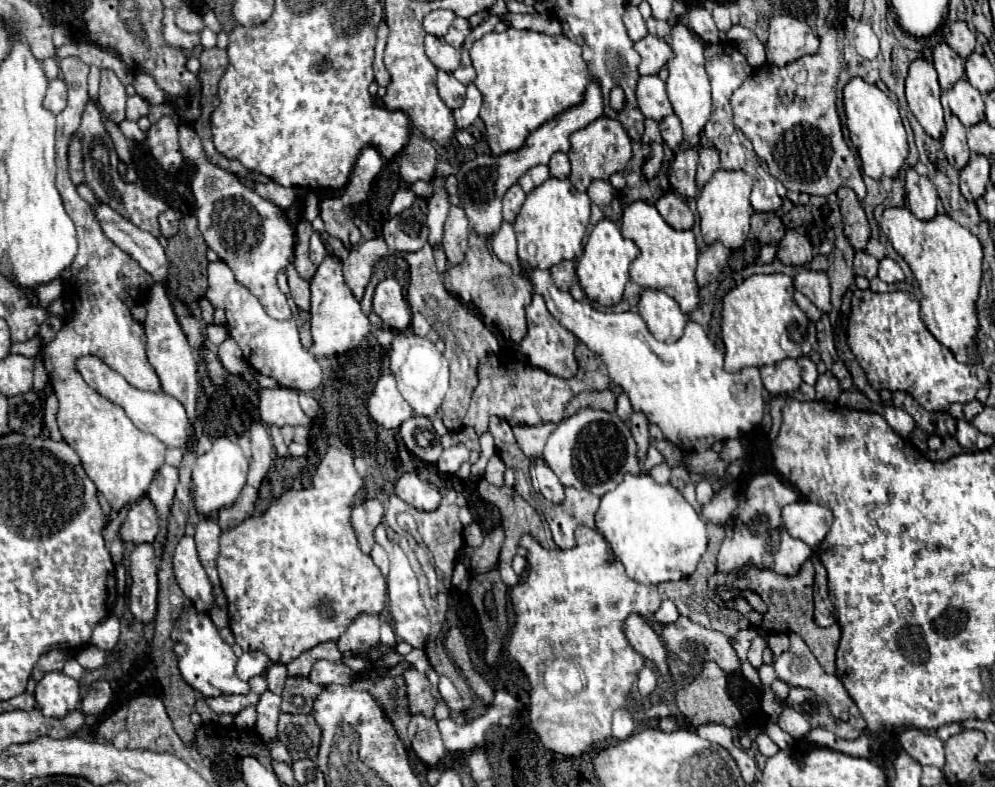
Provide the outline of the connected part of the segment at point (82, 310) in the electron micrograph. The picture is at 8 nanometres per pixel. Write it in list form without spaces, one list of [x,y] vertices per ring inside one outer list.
[[[62,58],[60,70],[68,86],[68,106],[58,114],[56,122],[56,188],[62,196],[68,216],[76,224],[80,246],[74,262],[70,264],[72,276],[64,282],[62,292],[64,298],[72,300],[72,314],[66,318],[56,338],[44,346],[44,366],[52,378],[52,386],[60,402],[60,434],[78,452],[82,468],[96,484],[98,492],[108,500],[110,508],[118,512],[126,504],[140,500],[146,494],[154,472],[164,464],[166,446],[160,444],[156,436],[138,430],[118,404],[112,404],[108,398],[90,388],[78,374],[74,360],[84,354],[94,354],[114,372],[124,376],[130,386],[138,390],[160,392],[160,380],[146,358],[144,328],[142,324],[134,322],[130,314],[130,306],[136,306],[136,300],[144,298],[142,290],[150,290],[154,280],[126,252],[122,252],[112,240],[104,236],[100,224],[94,218],[92,206],[78,196],[76,186],[68,178],[68,142],[70,136],[78,130],[82,110],[88,102],[88,64],[78,58]]]

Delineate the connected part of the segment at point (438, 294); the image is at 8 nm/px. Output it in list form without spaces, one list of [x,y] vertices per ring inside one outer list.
[[[426,242],[418,252],[412,254],[404,254],[404,260],[410,266],[410,284],[408,284],[408,304],[414,312],[420,312],[422,316],[428,318],[430,326],[438,332],[438,336],[444,340],[446,350],[444,350],[444,358],[450,364],[450,388],[444,396],[442,402],[442,410],[444,410],[444,426],[452,432],[462,430],[462,420],[468,412],[468,404],[470,404],[470,396],[472,390],[476,388],[476,366],[480,362],[480,358],[484,358],[486,354],[494,354],[498,352],[498,340],[496,336],[490,332],[490,328],[484,324],[482,318],[478,318],[478,314],[464,306],[458,298],[454,298],[452,294],[446,292],[444,284],[442,284],[442,276],[436,270],[434,264],[434,256],[432,256],[432,246]]]

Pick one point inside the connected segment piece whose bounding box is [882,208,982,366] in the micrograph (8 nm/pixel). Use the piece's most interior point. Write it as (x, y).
(946, 259)

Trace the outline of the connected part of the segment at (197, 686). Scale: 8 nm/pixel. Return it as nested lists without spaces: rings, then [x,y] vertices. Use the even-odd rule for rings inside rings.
[[[192,606],[184,608],[180,618],[174,624],[172,640],[174,640],[174,646],[176,646],[176,658],[178,658],[182,678],[194,690],[202,692],[208,698],[214,698],[214,696],[220,696],[220,694],[248,694],[250,692],[248,682],[244,682],[236,676],[236,670],[234,670],[234,664],[238,660],[236,654],[220,638],[216,626],[212,624],[212,620],[206,612],[200,612]]]

